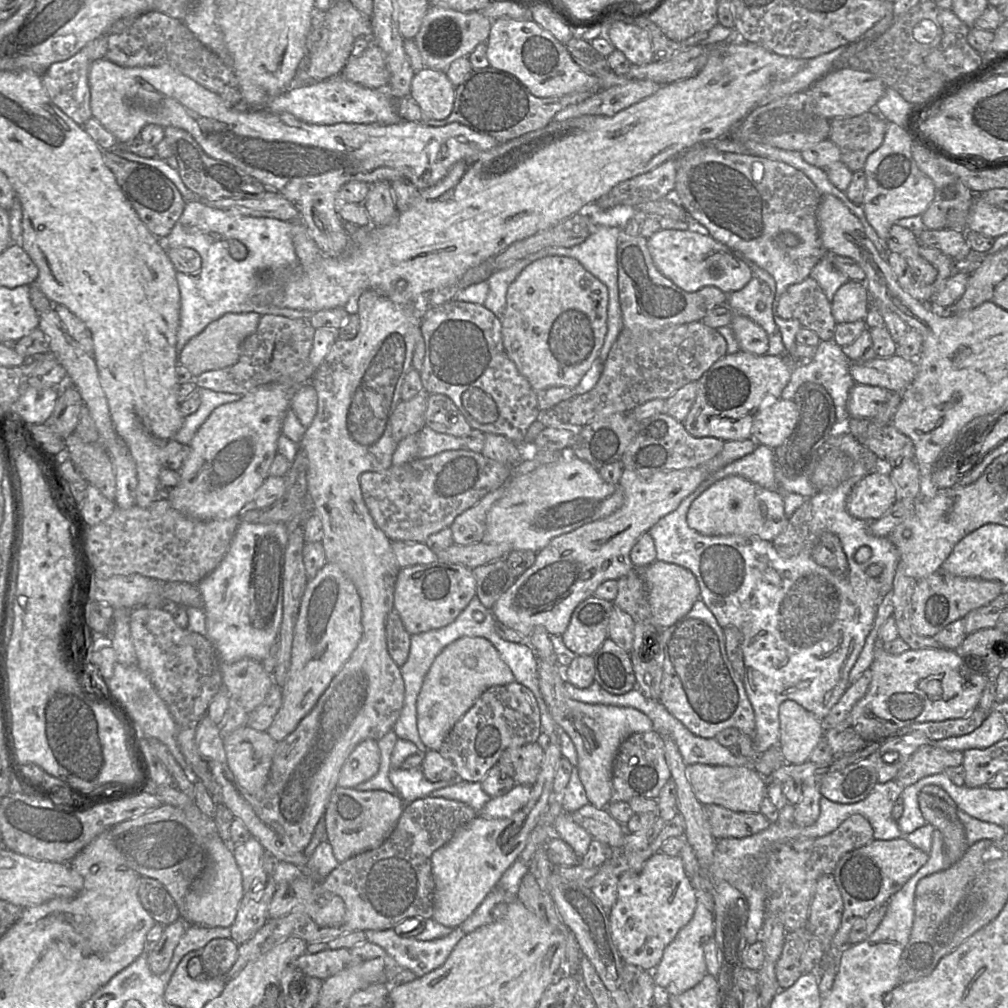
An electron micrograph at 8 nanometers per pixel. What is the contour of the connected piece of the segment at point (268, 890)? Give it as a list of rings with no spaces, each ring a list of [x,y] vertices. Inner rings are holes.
[[[271,876],[264,886],[244,893],[230,926],[231,938],[238,945],[249,940],[269,919],[269,905],[277,887]]]

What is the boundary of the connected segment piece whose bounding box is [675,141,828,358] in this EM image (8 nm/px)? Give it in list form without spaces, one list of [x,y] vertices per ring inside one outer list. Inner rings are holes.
[[[710,141],[699,143],[679,156],[675,191],[690,221],[703,226],[715,240],[740,253],[774,278],[776,292],[772,306],[773,317],[781,334],[785,353],[793,358],[797,344],[796,335],[802,325],[797,319],[780,317],[777,308],[782,294],[791,285],[798,284],[809,277],[814,266],[828,254],[821,242],[817,221],[822,194],[803,172],[786,163],[753,155],[722,152]],[[785,231],[798,237],[799,243],[796,247],[780,247],[776,244],[775,237]]]

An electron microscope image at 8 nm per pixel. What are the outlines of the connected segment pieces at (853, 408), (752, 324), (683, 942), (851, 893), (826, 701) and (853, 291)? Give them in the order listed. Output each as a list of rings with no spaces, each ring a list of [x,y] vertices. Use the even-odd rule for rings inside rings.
[[[855,384],[848,397],[847,410],[850,418],[873,418],[886,403],[889,389],[877,386]]]
[[[735,313],[730,328],[738,341],[740,350],[756,355],[767,353],[769,335],[755,321]]]
[[[685,841],[681,852],[685,871],[689,876],[697,896],[697,906],[692,919],[677,933],[673,941],[664,949],[662,959],[652,971],[653,980],[658,989],[668,995],[680,994],[695,987],[707,974],[703,945],[714,938],[714,901],[712,882],[696,859],[692,847]]]
[[[906,837],[893,840],[872,840],[865,846],[857,848],[845,854],[836,865],[833,876],[835,883],[841,893],[843,900],[843,913],[840,925],[833,936],[832,948],[841,951],[847,947],[850,931],[859,919],[866,917],[877,907],[884,905],[890,897],[898,892],[908,880],[921,868],[929,859],[929,854],[913,846]]]
[[[758,444],[755,450],[738,459],[734,462],[726,465],[725,467],[717,470],[716,472],[712,473],[708,478],[706,478],[690,495],[688,495],[680,505],[668,515],[662,517],[654,526],[652,526],[649,531],[649,534],[654,540],[655,548],[656,548],[656,558],[657,561],[671,563],[675,565],[679,565],[684,567],[685,569],[689,570],[696,578],[699,588],[700,588],[700,598],[706,604],[708,609],[716,618],[719,625],[724,629],[725,627],[736,627],[742,634],[743,641],[741,645],[742,653],[743,653],[743,660],[745,665],[745,676],[743,679],[743,685],[746,690],[746,694],[748,699],[752,705],[754,715],[755,715],[755,736],[753,739],[754,743],[754,757],[757,754],[763,753],[764,751],[768,750],[771,747],[778,747],[780,742],[780,722],[779,722],[779,707],[781,703],[786,700],[792,700],[801,705],[804,709],[808,712],[813,714],[817,719],[823,720],[824,717],[828,714],[830,709],[839,701],[842,695],[845,693],[847,688],[850,686],[849,683],[849,673],[855,663],[857,662],[863,647],[865,645],[866,639],[874,627],[874,622],[876,618],[876,614],[879,608],[879,605],[885,595],[882,592],[882,586],[880,582],[880,575],[882,573],[882,568],[878,565],[870,564],[877,564],[878,562],[882,561],[884,558],[889,558],[891,554],[898,555],[898,550],[895,545],[890,541],[888,537],[877,537],[874,536],[870,532],[870,522],[858,519],[850,515],[847,511],[846,504],[848,497],[855,487],[855,485],[862,479],[863,476],[863,464],[862,459],[860,461],[850,461],[849,460],[849,474],[845,480],[843,480],[838,486],[834,488],[826,488],[820,492],[817,492],[815,487],[810,481],[810,476],[813,472],[815,467],[815,463],[811,464],[808,472],[805,474],[798,475],[794,478],[789,478],[785,476],[778,468],[775,468],[775,454],[772,448]],[[728,476],[741,476],[753,483],[760,485],[761,487],[769,490],[777,490],[783,493],[797,493],[804,496],[806,499],[809,499],[809,503],[812,509],[812,519],[810,522],[810,535],[808,540],[806,541],[806,545],[803,546],[800,553],[796,556],[790,558],[783,558],[781,557],[776,549],[773,546],[773,543],[767,540],[762,540],[756,536],[745,536],[745,535],[723,535],[723,536],[706,536],[702,535],[692,528],[690,528],[687,524],[687,514],[689,507],[693,503],[693,501],[700,496],[707,488],[709,488],[715,482],[728,477]],[[824,532],[831,532],[835,534],[841,543],[842,549],[846,555],[847,562],[848,562],[848,573],[846,575],[838,575],[831,570],[818,565],[814,559],[812,558],[811,552],[812,548],[817,540],[817,538]],[[861,547],[869,547],[871,550],[871,557],[863,563],[858,563],[855,560],[855,554]]]
[[[848,281],[836,291],[831,301],[837,324],[864,320],[870,308],[870,295],[864,282]]]

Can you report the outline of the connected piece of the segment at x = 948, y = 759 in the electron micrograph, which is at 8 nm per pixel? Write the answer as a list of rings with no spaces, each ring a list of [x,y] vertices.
[[[932,745],[916,750],[898,772],[895,781],[908,787],[927,776],[941,773],[949,767],[962,765],[962,751],[948,751]]]

